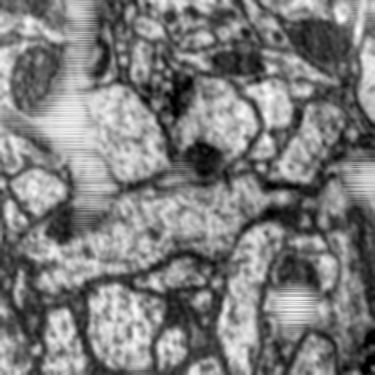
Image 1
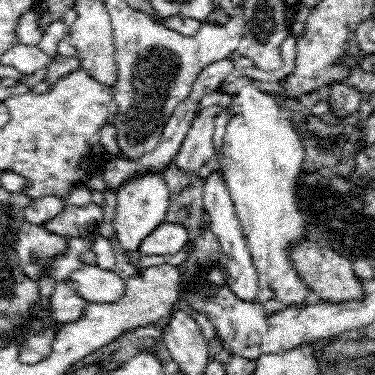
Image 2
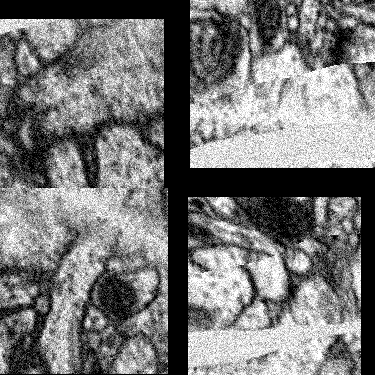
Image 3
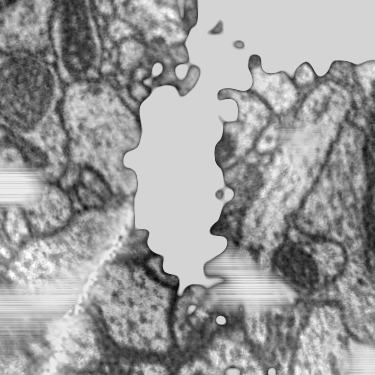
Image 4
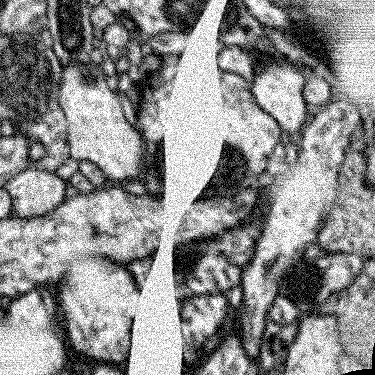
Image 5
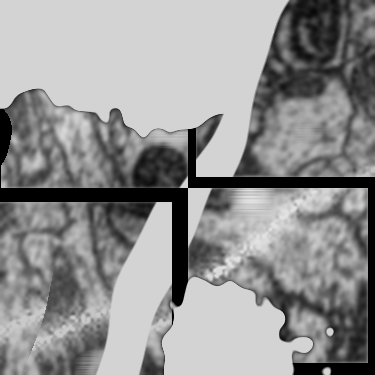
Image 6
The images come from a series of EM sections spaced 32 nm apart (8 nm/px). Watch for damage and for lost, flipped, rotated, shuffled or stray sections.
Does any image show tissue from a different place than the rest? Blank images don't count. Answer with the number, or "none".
2

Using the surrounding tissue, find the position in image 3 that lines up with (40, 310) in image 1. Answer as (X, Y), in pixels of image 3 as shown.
(49, 150)

